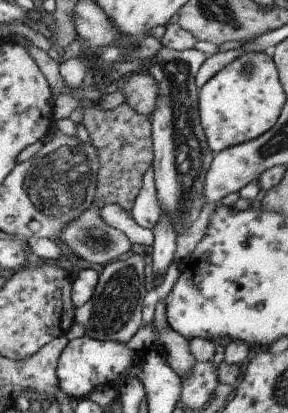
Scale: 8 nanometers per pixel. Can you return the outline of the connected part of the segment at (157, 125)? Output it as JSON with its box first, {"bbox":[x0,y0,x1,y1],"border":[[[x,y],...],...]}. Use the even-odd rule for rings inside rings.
{"bbox":[145,45,213,235],"border":[[[162,45],[153,56],[145,60],[145,72],[153,78],[158,87],[152,112],[148,116],[151,124],[151,149],[153,150],[151,169],[153,170],[155,191],[161,208],[161,215],[168,215],[171,218],[169,223],[173,226],[176,235],[184,228],[189,227],[190,223],[194,222],[198,216],[202,206],[203,180],[213,158],[199,121],[198,89],[194,85],[194,74],[207,57],[208,55],[195,49],[177,51]]]}

